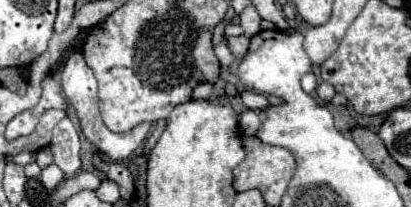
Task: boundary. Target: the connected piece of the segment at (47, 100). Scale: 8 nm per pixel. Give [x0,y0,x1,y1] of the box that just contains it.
[17,76,67,124]

